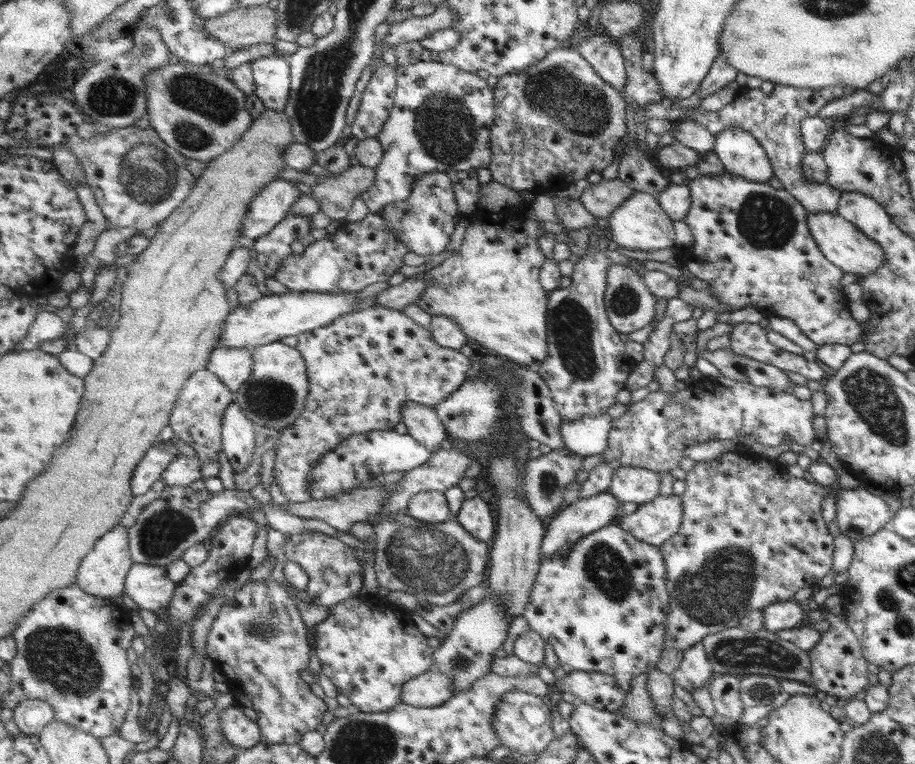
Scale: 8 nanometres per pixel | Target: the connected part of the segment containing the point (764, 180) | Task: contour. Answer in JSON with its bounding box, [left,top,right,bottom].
[715,130,773,184]

